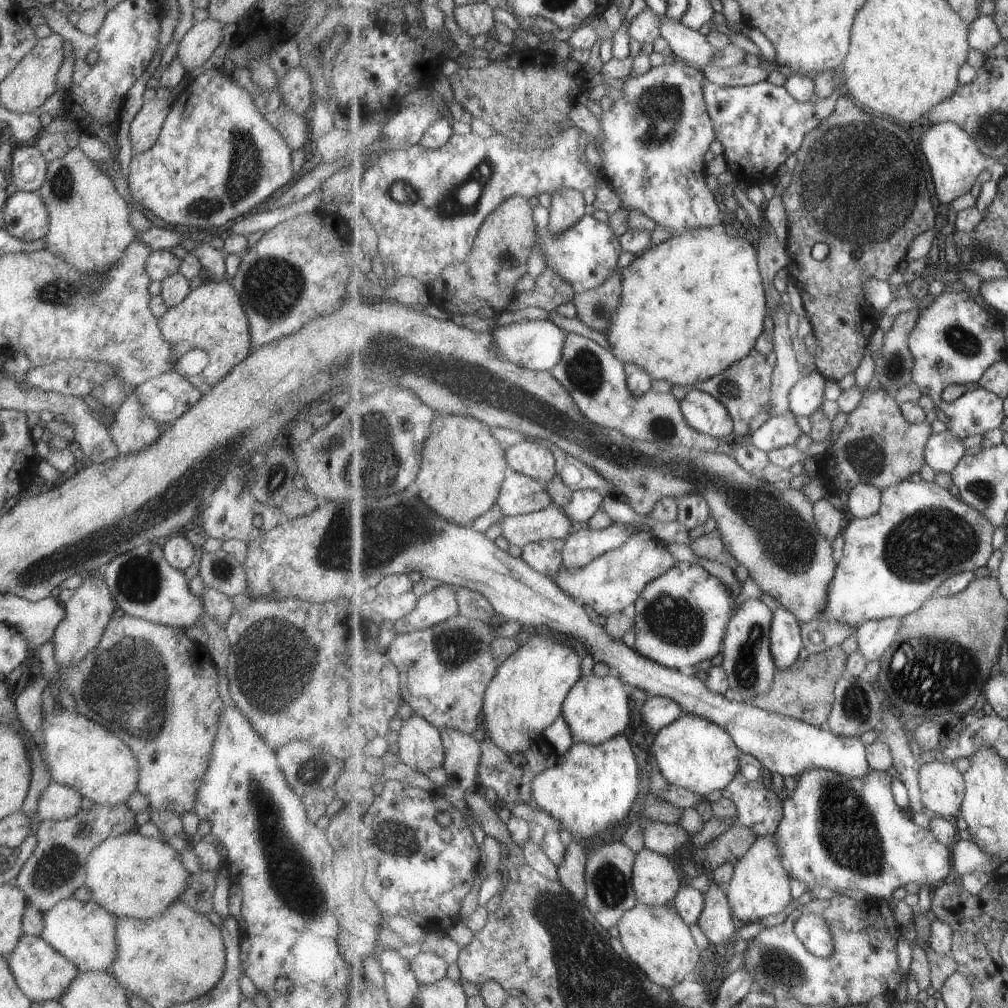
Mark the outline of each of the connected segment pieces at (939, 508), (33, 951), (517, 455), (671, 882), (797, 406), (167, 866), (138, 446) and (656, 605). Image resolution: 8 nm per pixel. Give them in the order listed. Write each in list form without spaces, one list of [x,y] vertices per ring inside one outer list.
[[[908,479],[900,484],[891,486],[883,491],[883,505],[879,513],[870,515],[868,518],[856,519],[845,529],[844,536],[846,538],[846,545],[844,556],[839,562],[835,580],[832,581],[831,588],[827,592],[827,609],[823,610],[821,618],[818,619],[822,619],[827,623],[841,623],[859,629],[868,621],[882,620],[892,616],[908,616],[908,614],[920,610],[920,606],[924,606],[924,604],[934,596],[934,592],[936,592],[949,578],[966,571],[978,570],[978,568],[982,568],[982,566],[988,566],[990,559],[995,553],[994,532],[996,532],[996,526],[991,519],[984,516],[973,506],[970,506],[963,498],[956,498],[949,489],[940,486],[937,480],[932,482],[922,480],[919,483],[914,483]]]
[[[22,935],[16,950],[6,958],[15,976],[16,985],[32,1001],[60,1001],[79,970],[64,955],[54,950],[44,939]]]
[[[524,440],[508,448],[507,457],[512,471],[540,479],[546,483],[559,476],[554,447],[541,440]]]
[[[648,848],[638,853],[633,881],[640,903],[666,906],[675,901],[683,888],[683,877],[668,855]]]
[[[820,370],[805,375],[792,389],[791,410],[811,417],[826,401],[826,379]]]
[[[134,831],[104,839],[104,842],[89,852],[85,870],[85,886],[91,890],[94,902],[117,917],[137,919],[159,917],[174,901],[180,901],[180,895],[186,890],[191,875],[182,864],[181,854],[168,841],[164,838],[145,837]]]
[[[137,388],[123,400],[120,408],[113,414],[112,418],[113,421],[108,426],[108,429],[114,444],[122,454],[137,453],[139,450],[146,449],[148,445],[155,443],[161,435],[157,422],[145,413]]]
[[[680,562],[677,567],[659,576],[644,589],[636,604],[635,649],[660,664],[689,670],[704,660],[712,660],[723,652],[725,638],[735,613],[736,596],[709,570],[700,565]]]

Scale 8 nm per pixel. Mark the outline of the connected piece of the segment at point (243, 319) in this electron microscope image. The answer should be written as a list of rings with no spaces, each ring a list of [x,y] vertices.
[[[211,278],[195,290],[191,290],[180,304],[168,308],[158,322],[164,338],[172,345],[173,370],[184,375],[201,391],[206,386],[210,390],[252,352],[249,320],[240,297],[228,278]]]

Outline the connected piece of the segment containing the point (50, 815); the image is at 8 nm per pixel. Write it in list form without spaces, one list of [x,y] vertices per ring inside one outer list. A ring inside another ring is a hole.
[[[52,782],[42,794],[38,805],[38,821],[63,821],[76,816],[82,808],[83,796],[74,787]]]

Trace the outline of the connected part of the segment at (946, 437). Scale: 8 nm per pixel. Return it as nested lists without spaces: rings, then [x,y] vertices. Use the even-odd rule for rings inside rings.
[[[950,430],[934,434],[927,446],[927,464],[936,473],[953,473],[966,456],[962,440]]]

